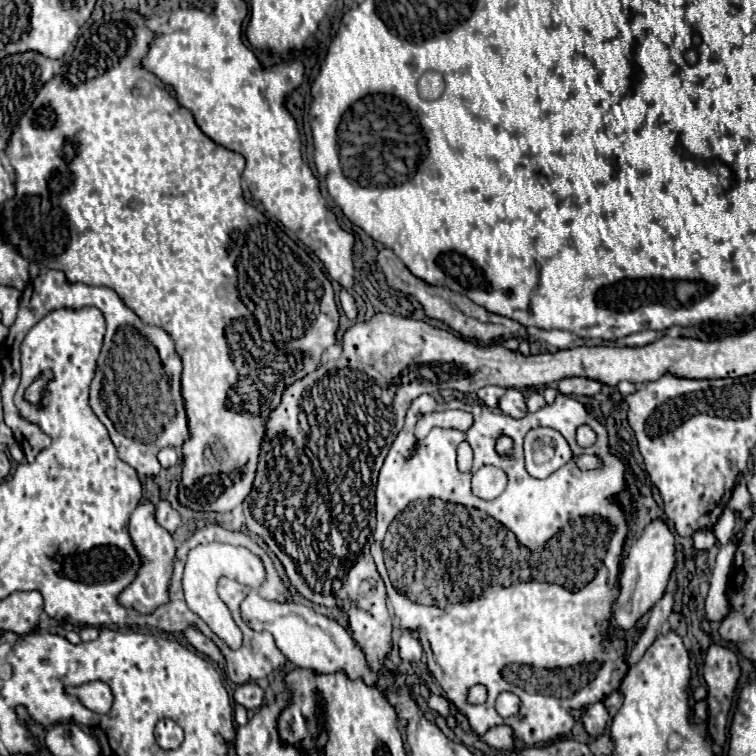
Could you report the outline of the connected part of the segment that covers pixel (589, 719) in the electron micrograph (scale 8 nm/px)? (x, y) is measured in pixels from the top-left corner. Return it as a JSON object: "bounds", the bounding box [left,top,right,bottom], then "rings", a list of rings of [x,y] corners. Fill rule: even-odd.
{"bounds":[582,702,610,736],"rings":[[[596,702],[596,704],[590,704],[586,710],[584,710],[584,716],[582,716],[582,722],[584,722],[584,728],[590,732],[590,736],[600,736],[608,724],[610,716],[608,716],[608,710],[602,702]]]}

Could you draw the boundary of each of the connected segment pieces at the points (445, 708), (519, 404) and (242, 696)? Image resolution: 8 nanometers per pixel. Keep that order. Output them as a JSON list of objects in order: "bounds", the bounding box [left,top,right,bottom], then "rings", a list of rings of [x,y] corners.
[{"bounds":[427,694,460,728],"rings":[[[431,694],[427,700],[427,705],[432,710],[438,712],[438,714],[446,720],[446,724],[448,724],[450,728],[456,728],[456,726],[460,724],[450,713],[450,702],[443,696]]]},{"bounds":[500,388,528,418],"rings":[[[508,388],[506,394],[500,398],[500,410],[510,418],[522,418],[528,412],[522,392],[516,388]]]},{"bounds":[234,682,264,710],"rings":[[[248,682],[248,684],[242,684],[236,688],[234,692],[234,700],[242,706],[246,706],[248,710],[250,708],[260,708],[262,700],[264,700],[264,688],[260,688],[256,682]]]}]

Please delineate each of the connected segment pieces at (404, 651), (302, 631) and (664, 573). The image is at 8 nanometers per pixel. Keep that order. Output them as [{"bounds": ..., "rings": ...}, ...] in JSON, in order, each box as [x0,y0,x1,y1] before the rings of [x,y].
[{"bounds":[398,632,422,662],"rings":[[[404,632],[402,636],[400,636],[400,642],[398,642],[398,646],[400,646],[400,658],[402,660],[408,660],[408,662],[418,662],[420,658],[422,658],[422,644],[410,634],[410,632]]]},{"bounds":[240,592,378,686],"rings":[[[250,592],[244,598],[240,610],[242,610],[244,622],[256,632],[268,630],[274,636],[280,652],[290,662],[294,662],[298,668],[316,670],[320,674],[332,674],[332,672],[342,670],[350,680],[362,678],[364,684],[376,686],[378,674],[368,668],[362,648],[352,640],[348,630],[344,630],[338,622],[328,620],[324,614],[318,614],[310,606],[294,604],[294,602],[268,602],[268,600],[260,598],[258,594]]]},{"bounds":[614,520,676,630],"rings":[[[652,520],[640,538],[632,544],[628,556],[624,558],[624,570],[620,574],[620,596],[614,606],[614,620],[622,630],[634,628],[636,622],[662,598],[670,574],[676,566],[676,546],[674,534],[662,520]]]}]

